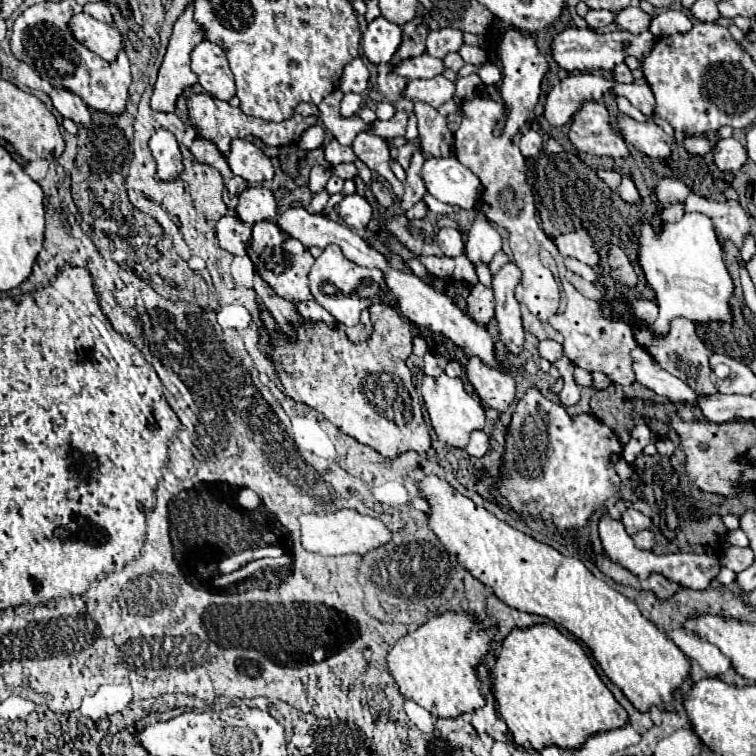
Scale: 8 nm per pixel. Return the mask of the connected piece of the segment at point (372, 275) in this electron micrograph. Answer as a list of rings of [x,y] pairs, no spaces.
[[[331,244],[323,250],[323,254],[315,260],[309,270],[309,288],[311,296],[343,326],[355,326],[359,322],[359,314],[375,302],[381,302],[387,292],[385,280],[377,268],[361,268],[351,260],[345,260],[341,248]]]

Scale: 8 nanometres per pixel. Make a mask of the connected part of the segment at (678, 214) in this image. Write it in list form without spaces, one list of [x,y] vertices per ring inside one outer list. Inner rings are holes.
[[[675,204],[671,208],[665,208],[661,218],[663,218],[663,222],[679,222],[683,218],[683,204]]]

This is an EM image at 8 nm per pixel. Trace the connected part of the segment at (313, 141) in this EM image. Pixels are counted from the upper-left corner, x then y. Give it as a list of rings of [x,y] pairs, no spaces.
[[[315,124],[303,132],[303,136],[299,140],[299,148],[313,150],[313,148],[319,148],[323,142],[325,142],[325,130],[323,130],[323,126]]]

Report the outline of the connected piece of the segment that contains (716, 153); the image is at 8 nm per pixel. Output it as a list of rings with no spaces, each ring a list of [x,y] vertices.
[[[725,138],[719,140],[713,148],[713,162],[719,170],[741,170],[743,164],[747,162],[747,152],[745,146],[735,140],[735,138]]]

